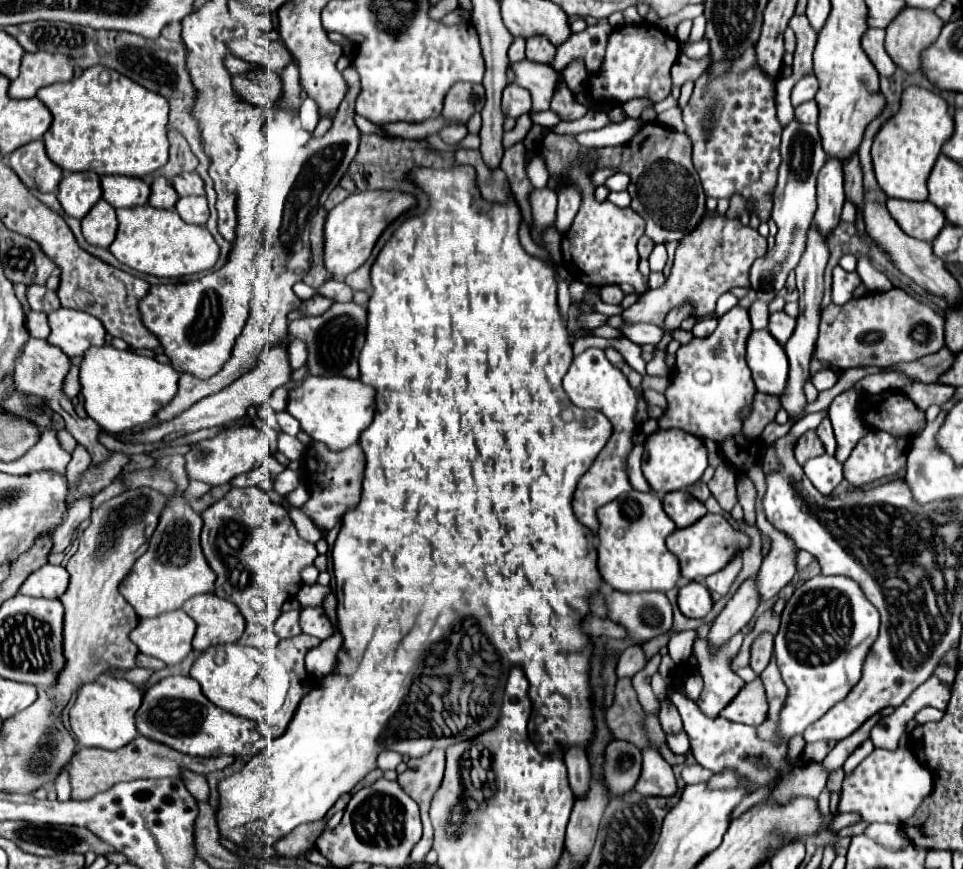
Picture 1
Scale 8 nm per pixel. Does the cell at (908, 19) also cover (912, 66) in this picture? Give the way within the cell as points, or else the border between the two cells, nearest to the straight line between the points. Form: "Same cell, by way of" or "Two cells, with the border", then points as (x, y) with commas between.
Same cell, by way of (907, 43)

